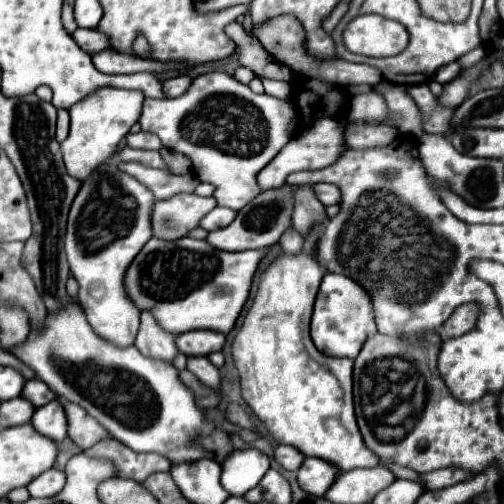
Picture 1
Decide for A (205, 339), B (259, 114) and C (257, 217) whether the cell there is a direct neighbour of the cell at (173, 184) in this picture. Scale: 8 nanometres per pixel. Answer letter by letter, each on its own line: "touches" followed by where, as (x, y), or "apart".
A: apart
B: touches (196, 176)
C: apart

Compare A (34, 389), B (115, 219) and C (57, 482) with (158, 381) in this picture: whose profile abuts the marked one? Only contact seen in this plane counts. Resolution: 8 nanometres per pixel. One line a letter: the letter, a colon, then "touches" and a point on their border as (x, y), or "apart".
A: touches (47, 386)
B: touches (96, 332)
C: apart

